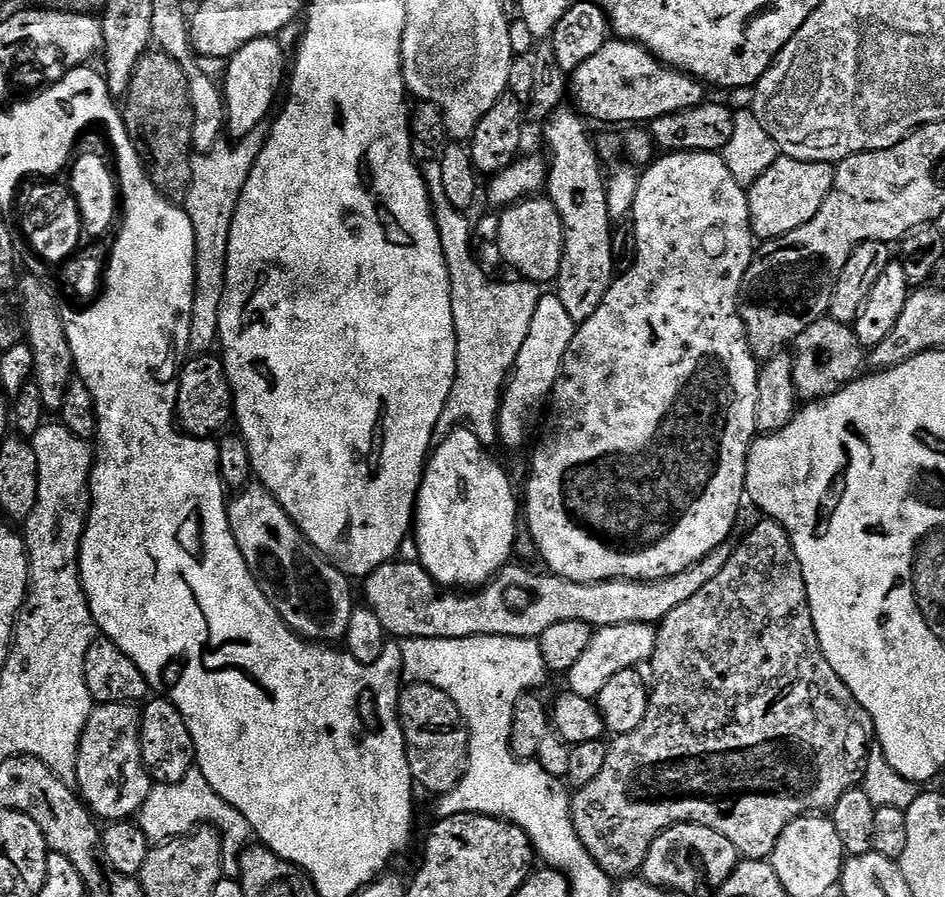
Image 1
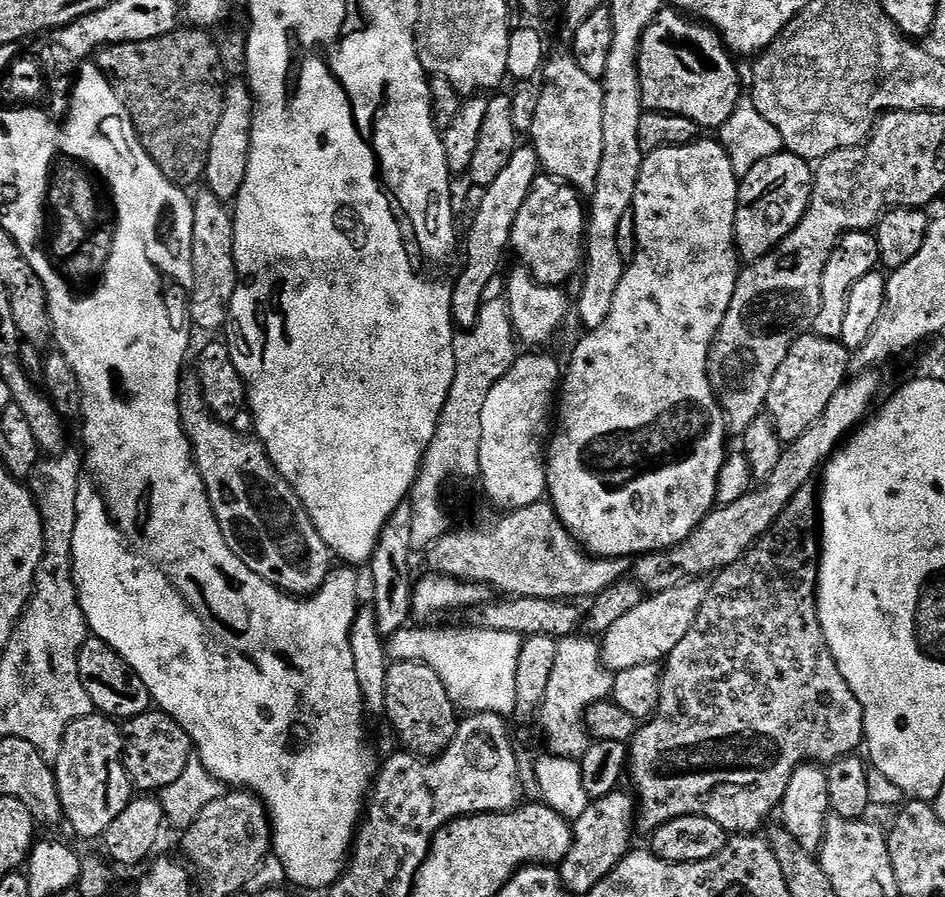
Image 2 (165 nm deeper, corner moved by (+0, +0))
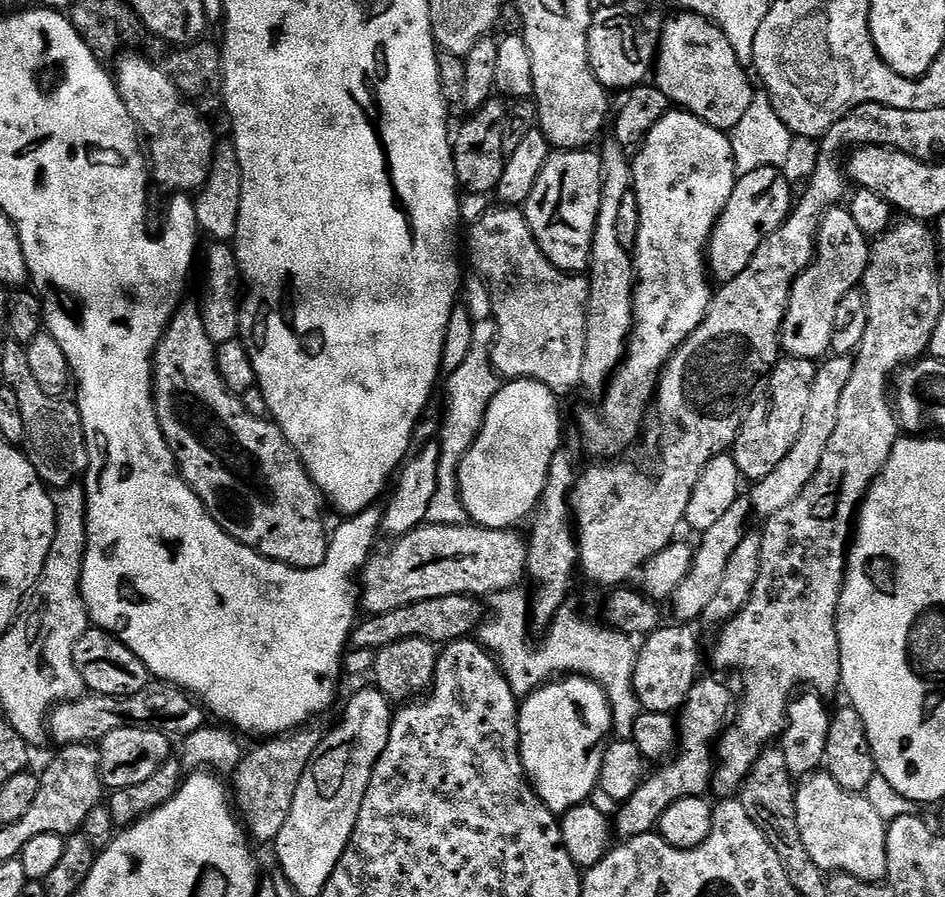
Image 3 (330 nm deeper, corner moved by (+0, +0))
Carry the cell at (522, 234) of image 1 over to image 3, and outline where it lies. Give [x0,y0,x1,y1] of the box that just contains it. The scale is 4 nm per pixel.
[522,150,604,274]

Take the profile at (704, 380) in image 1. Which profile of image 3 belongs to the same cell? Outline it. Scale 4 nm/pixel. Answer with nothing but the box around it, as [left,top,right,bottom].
[580,110,737,458]

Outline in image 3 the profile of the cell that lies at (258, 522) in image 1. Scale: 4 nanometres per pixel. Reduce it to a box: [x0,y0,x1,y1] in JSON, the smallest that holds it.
[152,302,330,568]

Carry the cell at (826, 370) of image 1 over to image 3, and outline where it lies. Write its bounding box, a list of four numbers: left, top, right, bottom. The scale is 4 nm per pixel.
[730,356,817,482]

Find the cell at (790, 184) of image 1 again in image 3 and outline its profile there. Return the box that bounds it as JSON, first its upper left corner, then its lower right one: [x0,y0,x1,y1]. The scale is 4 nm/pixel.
[706,168,794,285]

